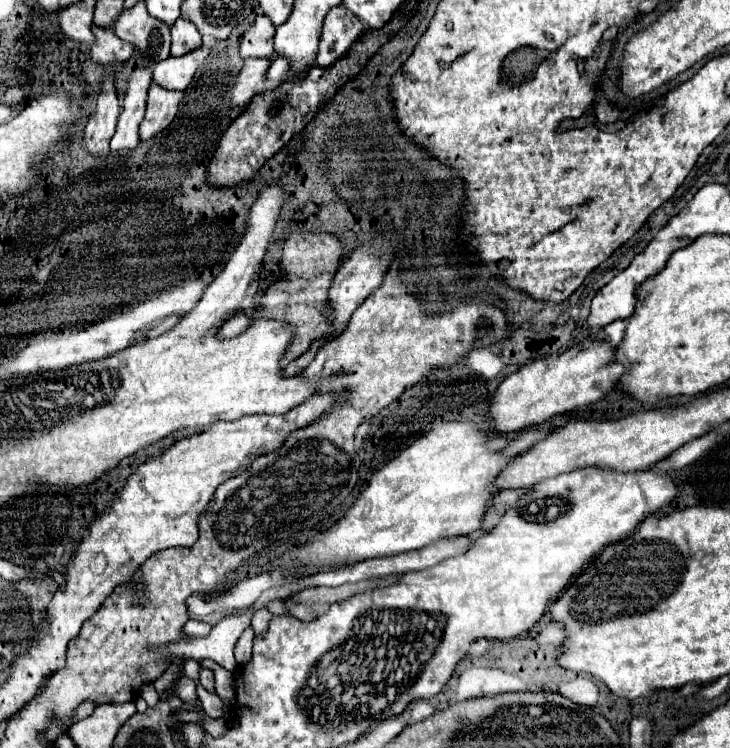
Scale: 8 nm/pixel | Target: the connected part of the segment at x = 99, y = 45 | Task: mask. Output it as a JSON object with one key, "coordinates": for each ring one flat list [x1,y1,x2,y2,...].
{"coordinates":[[94,26,94,36,96,36,96,42,92,44,90,52,92,52,92,60,98,64,114,66,114,64,126,62,134,54,132,44,116,38,116,34,110,28]]}

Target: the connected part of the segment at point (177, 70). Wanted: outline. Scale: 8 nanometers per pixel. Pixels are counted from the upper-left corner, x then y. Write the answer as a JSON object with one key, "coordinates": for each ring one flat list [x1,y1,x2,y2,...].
{"coordinates":[[200,46,180,58,170,56,154,66,152,78,156,84,160,84,166,90,186,90,194,78,194,72,204,62,206,54,208,54,208,48]]}

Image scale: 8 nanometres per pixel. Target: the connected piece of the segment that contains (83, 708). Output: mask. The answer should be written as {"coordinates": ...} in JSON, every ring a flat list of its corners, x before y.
{"coordinates":[[84,700,84,702,82,702,82,704,78,704,78,708,74,710,72,720,76,722,76,720,84,720,84,718,88,718,88,716,94,712,94,708,96,708,96,704,94,704,94,702]]}

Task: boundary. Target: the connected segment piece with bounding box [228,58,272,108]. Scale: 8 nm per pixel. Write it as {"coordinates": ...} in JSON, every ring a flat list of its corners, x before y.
{"coordinates":[[248,58,244,60,244,68,240,70,236,82,230,88,228,102,230,106,240,106,244,108,246,104,252,102,256,94,262,92,264,84,264,72,268,70,272,60,260,60,260,58]]}

